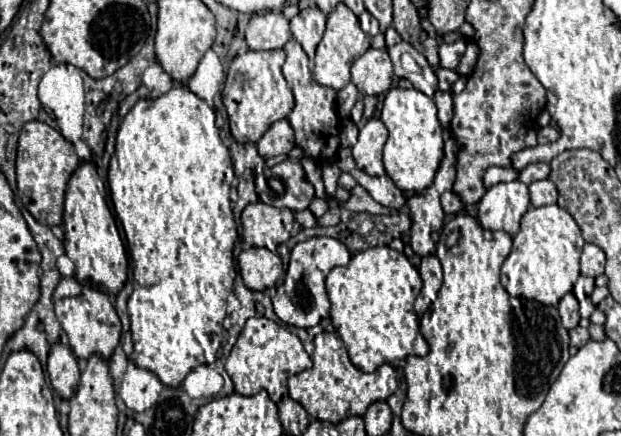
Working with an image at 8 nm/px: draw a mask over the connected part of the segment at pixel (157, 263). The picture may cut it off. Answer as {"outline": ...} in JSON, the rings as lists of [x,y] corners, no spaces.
{"outline":[[[186,86],[172,88],[168,94],[164,94],[160,98],[138,100],[136,106],[122,118],[118,138],[116,138],[116,152],[114,152],[114,156],[110,160],[110,168],[108,168],[108,186],[110,186],[110,198],[114,204],[116,216],[120,218],[124,234],[126,234],[130,260],[132,260],[134,292],[128,298],[128,314],[130,314],[130,330],[132,330],[134,350],[130,354],[130,360],[138,368],[144,368],[144,370],[152,372],[154,376],[158,376],[158,380],[164,386],[180,386],[184,382],[184,378],[188,376],[188,372],[192,372],[196,366],[214,364],[216,352],[222,346],[222,332],[224,332],[222,320],[226,318],[226,298],[232,292],[234,278],[236,278],[232,250],[234,250],[234,242],[238,238],[238,232],[236,232],[236,220],[232,214],[232,206],[230,206],[230,196],[228,196],[232,180],[234,180],[234,170],[232,170],[232,162],[230,162],[230,152],[224,146],[224,142],[220,140],[220,132],[216,128],[216,111],[208,108],[208,104],[204,100],[200,100],[196,94],[192,94]]]}

